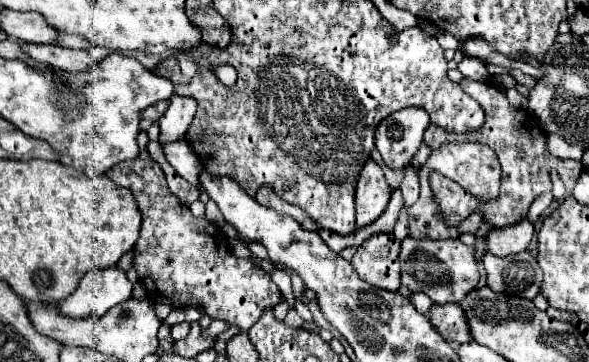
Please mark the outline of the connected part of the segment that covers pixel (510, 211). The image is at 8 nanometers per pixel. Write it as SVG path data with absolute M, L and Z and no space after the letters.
M466 78L460 82L460 86L466 94L470 94L484 108L486 120L484 120L482 130L466 132L466 134L448 134L442 128L434 128L434 124L430 124L424 132L424 142L430 144L430 148L438 148L446 142L482 142L482 144L488 144L498 154L498 160L502 164L502 188L500 188L500 196L496 200L482 206L482 212L486 214L486 220L492 222L496 228L516 224L516 222L526 218L530 204L540 194L552 190L550 172L558 166L558 158L548 154L546 144L544 144L546 134L538 126L538 122L534 122L534 116L526 110L510 106L506 100L506 94L502 90L498 90L494 86L490 88L490 84L466 80Z

